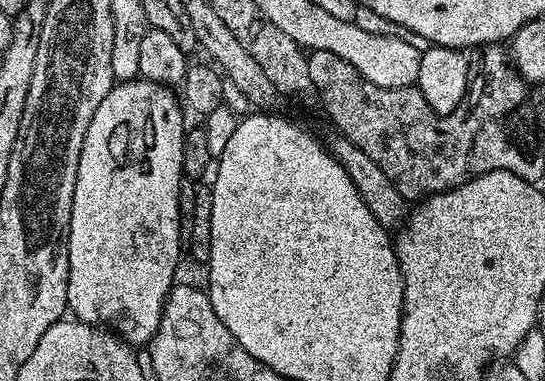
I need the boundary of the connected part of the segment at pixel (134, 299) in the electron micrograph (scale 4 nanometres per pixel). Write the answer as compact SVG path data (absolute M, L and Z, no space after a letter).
M134 79L114 84L113 90L99 103L99 111L95 111L95 119L91 119L91 127L87 127L87 135L83 139L83 151L79 155L79 171L75 179L75 199L71 203L71 223L69 224L69 283L67 297L68 312L76 320L86 321L89 325L108 327L122 341L128 341L134 347L148 346L152 342L155 331L159 327L159 319L163 315L165 300L169 290L175 284L173 276L177 273L177 264L183 253L183 238L180 235L179 185L183 178L184 139L187 132L185 125L186 110L172 88L158 85L155 81Z

